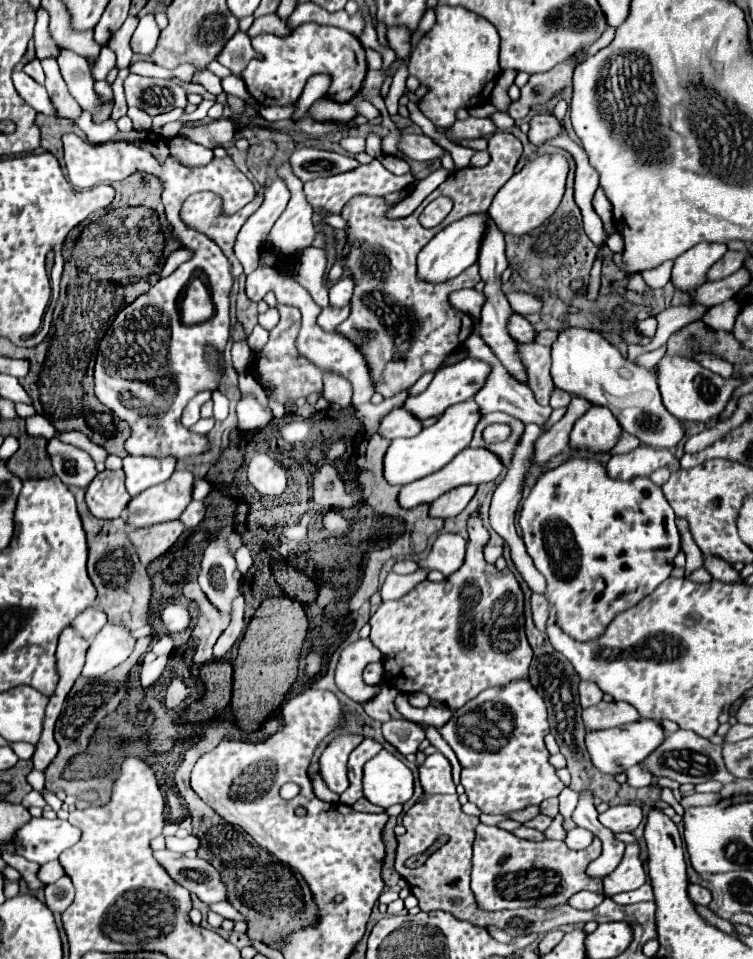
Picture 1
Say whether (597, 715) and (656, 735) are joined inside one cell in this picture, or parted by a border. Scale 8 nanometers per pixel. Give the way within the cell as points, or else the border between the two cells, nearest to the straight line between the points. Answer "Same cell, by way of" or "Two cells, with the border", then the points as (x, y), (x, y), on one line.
Two cells, with the border (585, 731), (605, 730), (608, 728), (620, 727), (626, 724), (631, 724), (632, 722), (637, 722), (638, 720), (641, 720), (641, 718)

